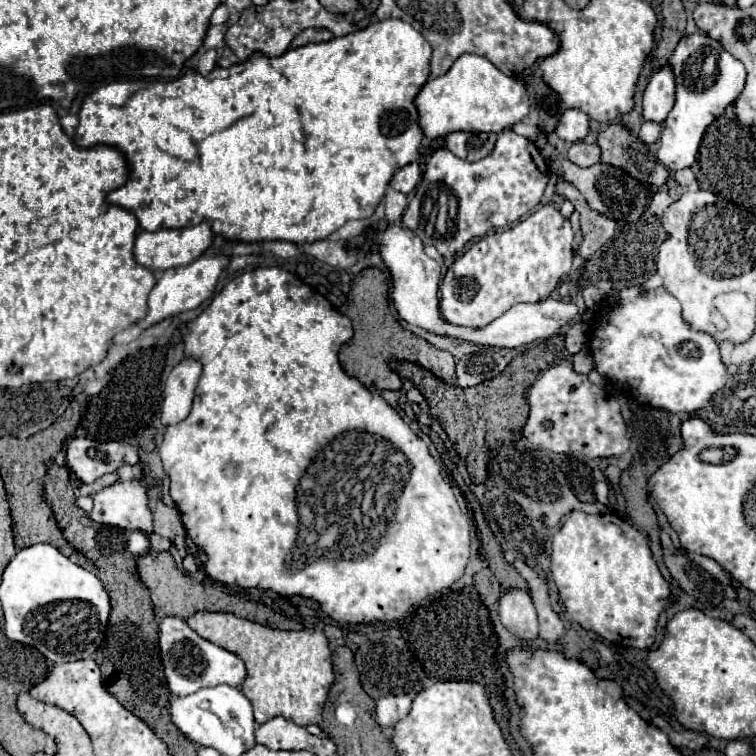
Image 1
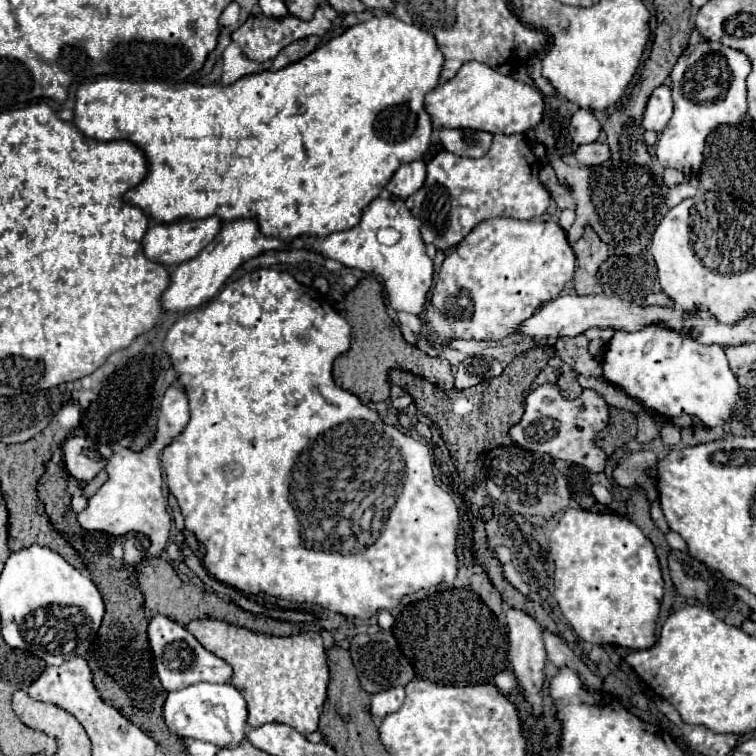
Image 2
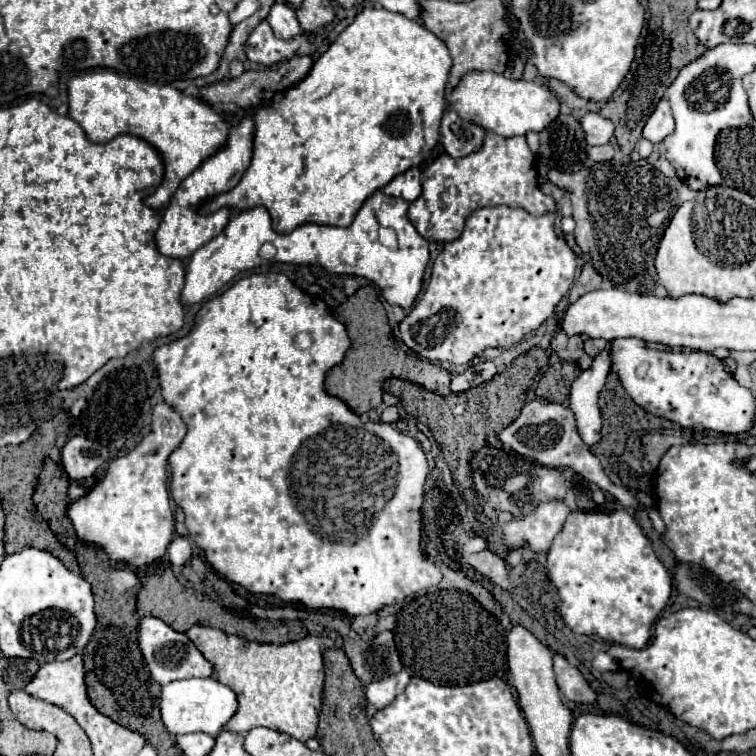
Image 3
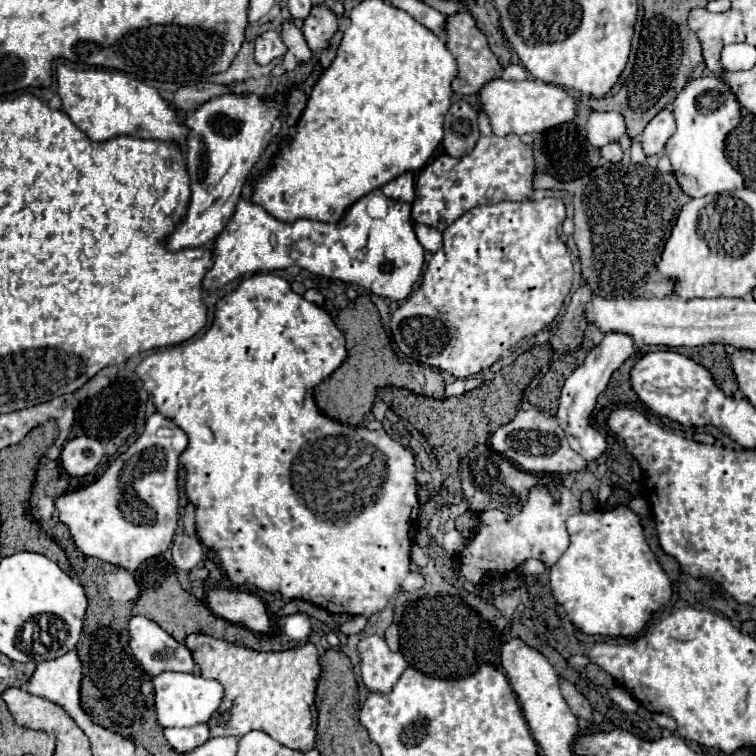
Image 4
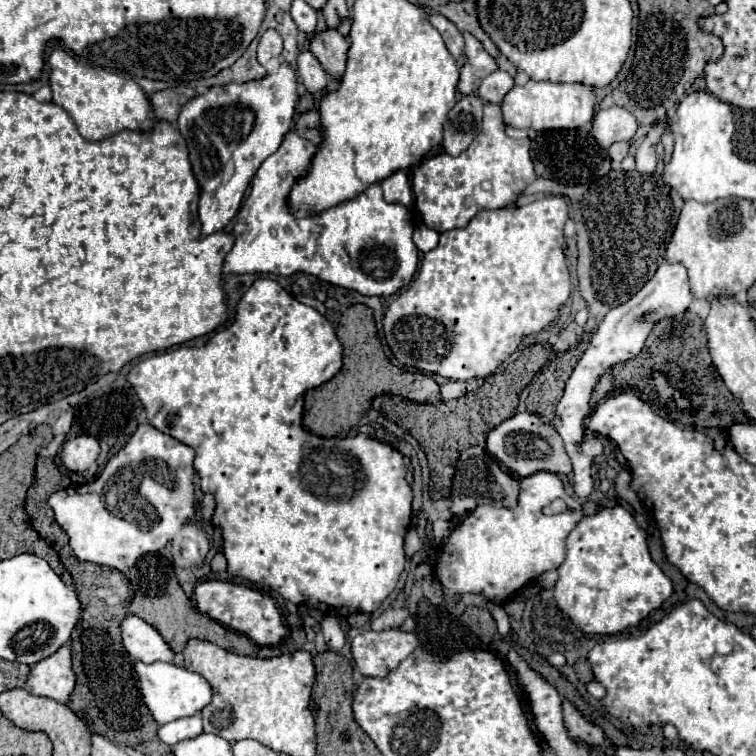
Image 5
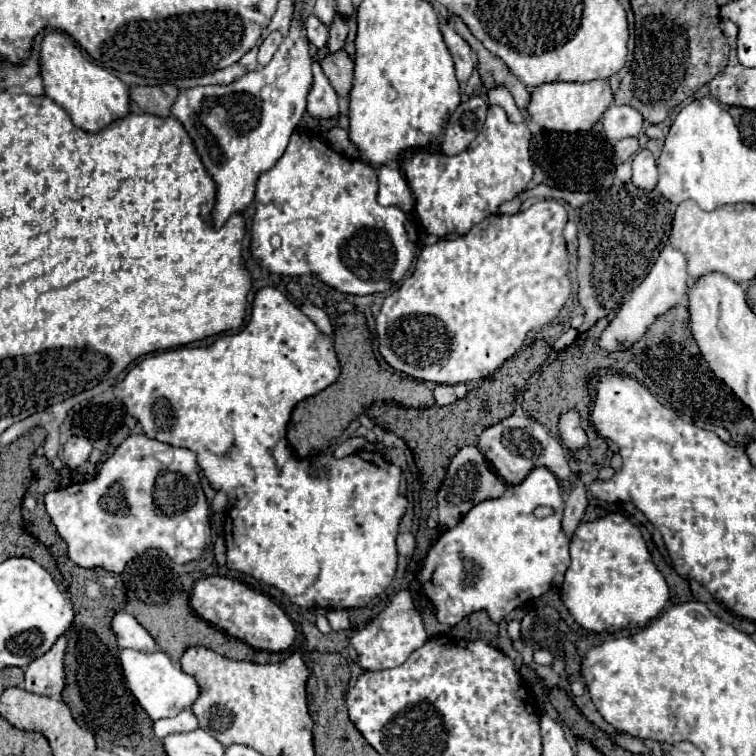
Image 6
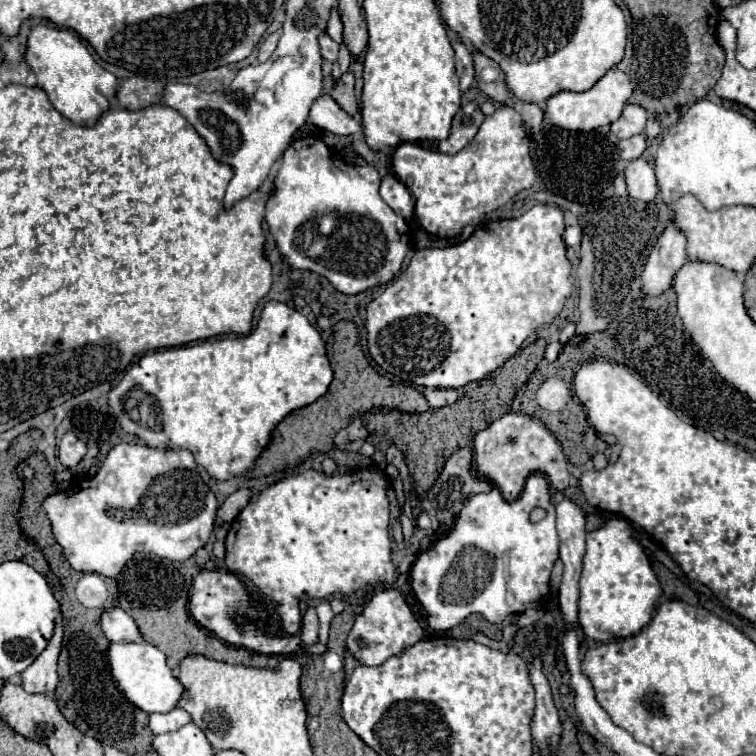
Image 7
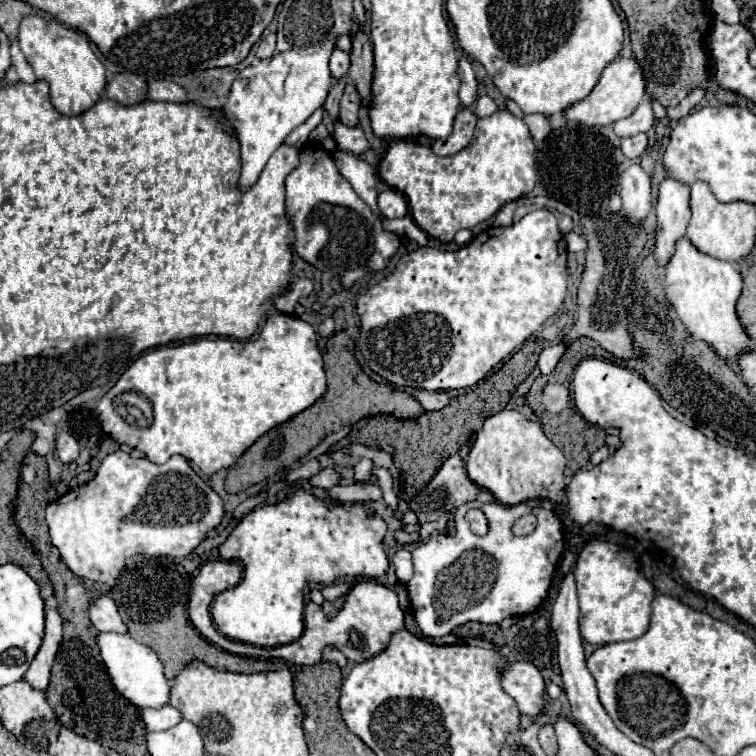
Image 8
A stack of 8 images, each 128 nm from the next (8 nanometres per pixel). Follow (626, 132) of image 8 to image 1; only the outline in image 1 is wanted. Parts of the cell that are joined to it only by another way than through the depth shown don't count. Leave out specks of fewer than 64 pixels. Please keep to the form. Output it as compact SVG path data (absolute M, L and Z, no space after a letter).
M564 110L558 126L556 126L556 134L560 138L564 138L566 142L580 142L588 136L590 132L590 118L580 112L580 110Z

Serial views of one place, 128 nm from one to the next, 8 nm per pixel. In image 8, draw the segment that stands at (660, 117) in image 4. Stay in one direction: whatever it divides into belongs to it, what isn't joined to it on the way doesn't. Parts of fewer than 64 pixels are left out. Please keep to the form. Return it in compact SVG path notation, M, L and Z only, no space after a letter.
M638 162L628 166L622 174L620 184L620 198L622 198L622 212L632 222L644 222L650 208L652 208L652 186L650 176L642 170Z

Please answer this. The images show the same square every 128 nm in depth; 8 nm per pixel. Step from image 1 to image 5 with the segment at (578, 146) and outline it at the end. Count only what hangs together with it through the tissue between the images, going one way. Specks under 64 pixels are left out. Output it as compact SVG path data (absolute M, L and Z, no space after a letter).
M616 142L608 150L608 154L614 162L622 162L628 156L628 152L630 152L630 142Z

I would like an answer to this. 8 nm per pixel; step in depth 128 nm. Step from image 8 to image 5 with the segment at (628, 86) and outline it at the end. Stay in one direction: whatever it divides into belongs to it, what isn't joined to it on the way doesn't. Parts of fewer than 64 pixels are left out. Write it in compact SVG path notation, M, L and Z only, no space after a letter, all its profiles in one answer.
M528 80L524 86L514 86L504 102L502 114L504 122L514 128L532 130L574 130L592 122L596 108L596 90L578 82L556 84L556 82L536 82Z

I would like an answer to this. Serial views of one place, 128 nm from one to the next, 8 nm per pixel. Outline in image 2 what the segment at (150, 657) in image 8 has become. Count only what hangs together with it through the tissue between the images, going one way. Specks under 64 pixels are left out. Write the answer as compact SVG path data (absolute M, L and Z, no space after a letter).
M198 682L192 686L186 686L182 690L168 692L164 702L164 722L166 726L182 736L182 738L198 738L204 742L212 742L216 746L228 746L234 748L244 740L244 728L246 728L246 702L242 694L232 684L210 684L210 682Z

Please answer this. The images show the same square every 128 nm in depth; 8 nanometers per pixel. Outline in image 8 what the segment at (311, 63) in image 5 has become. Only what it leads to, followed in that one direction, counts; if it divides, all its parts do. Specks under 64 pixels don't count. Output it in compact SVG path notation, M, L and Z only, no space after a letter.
M336 122L332 136L344 152L350 152L354 156L360 156L366 150L370 150L370 144L368 144L368 140L360 128L348 128L342 122Z

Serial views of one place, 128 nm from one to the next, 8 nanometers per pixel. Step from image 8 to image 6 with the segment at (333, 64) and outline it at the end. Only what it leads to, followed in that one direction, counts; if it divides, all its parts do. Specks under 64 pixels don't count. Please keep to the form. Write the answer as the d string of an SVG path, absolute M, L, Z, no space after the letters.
M312 14L306 18L306 36L318 50L328 48L328 28Z

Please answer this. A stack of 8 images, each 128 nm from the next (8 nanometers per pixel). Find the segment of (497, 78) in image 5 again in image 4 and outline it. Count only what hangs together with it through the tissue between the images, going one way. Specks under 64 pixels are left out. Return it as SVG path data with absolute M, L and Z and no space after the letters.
M510 64L510 66L502 72L500 78L502 78L502 80L526 80L528 74L526 74L526 70L524 70L522 66L518 66L518 64Z

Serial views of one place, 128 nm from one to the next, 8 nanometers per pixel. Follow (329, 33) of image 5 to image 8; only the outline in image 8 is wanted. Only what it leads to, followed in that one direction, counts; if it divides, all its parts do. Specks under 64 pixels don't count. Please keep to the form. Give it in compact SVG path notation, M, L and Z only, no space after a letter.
M348 84L340 100L340 122L344 122L344 126L358 126L358 110L360 110L360 96L356 88Z

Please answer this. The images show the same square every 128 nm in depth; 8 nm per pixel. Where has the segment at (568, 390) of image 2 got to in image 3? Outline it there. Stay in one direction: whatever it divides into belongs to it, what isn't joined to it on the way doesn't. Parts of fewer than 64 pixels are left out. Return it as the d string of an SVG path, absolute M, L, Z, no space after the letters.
M568 360L554 362L554 364L544 372L542 380L538 382L538 386L536 386L536 396L538 396L540 400L556 402L556 404L566 406L566 404L568 404L570 384L578 378L578 374L580 374L578 364L568 362Z

